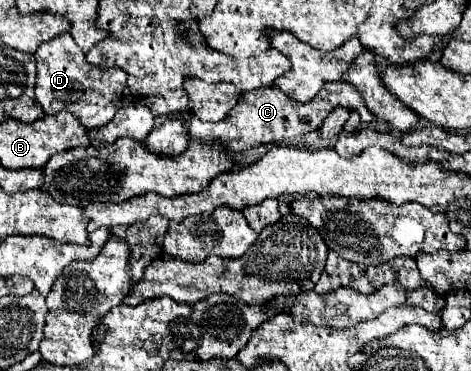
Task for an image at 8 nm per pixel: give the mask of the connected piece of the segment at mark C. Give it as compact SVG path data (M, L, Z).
M339 80L339 82L329 82L327 86L323 86L323 90L307 104L291 102L291 98L287 98L281 90L267 88L267 90L255 90L251 94L243 94L239 98L239 104L221 122L209 124L209 122L201 122L197 116L193 116L185 124L187 124L189 138L195 140L195 142L213 142L213 144L221 144L223 148L229 148L229 150L235 150L235 152L243 152L243 150L249 150L253 146L281 142L281 140L287 140L291 136L315 130L315 128L321 126L321 122L337 106L343 106L347 110L359 112L361 120L367 122L367 124L375 122L375 116L371 116L371 112L365 108L365 102L359 96L359 92L349 82Z

